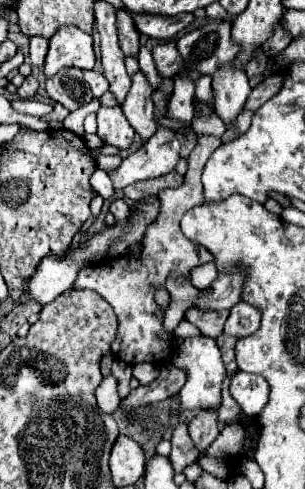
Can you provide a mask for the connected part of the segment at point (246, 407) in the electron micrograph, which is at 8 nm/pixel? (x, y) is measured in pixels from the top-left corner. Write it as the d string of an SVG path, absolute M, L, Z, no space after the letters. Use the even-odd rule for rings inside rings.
M235 372L231 376L229 384L229 394L235 398L235 402L241 406L243 414L257 416L263 406L267 404L267 394L269 394L269 384L255 374L247 372Z

